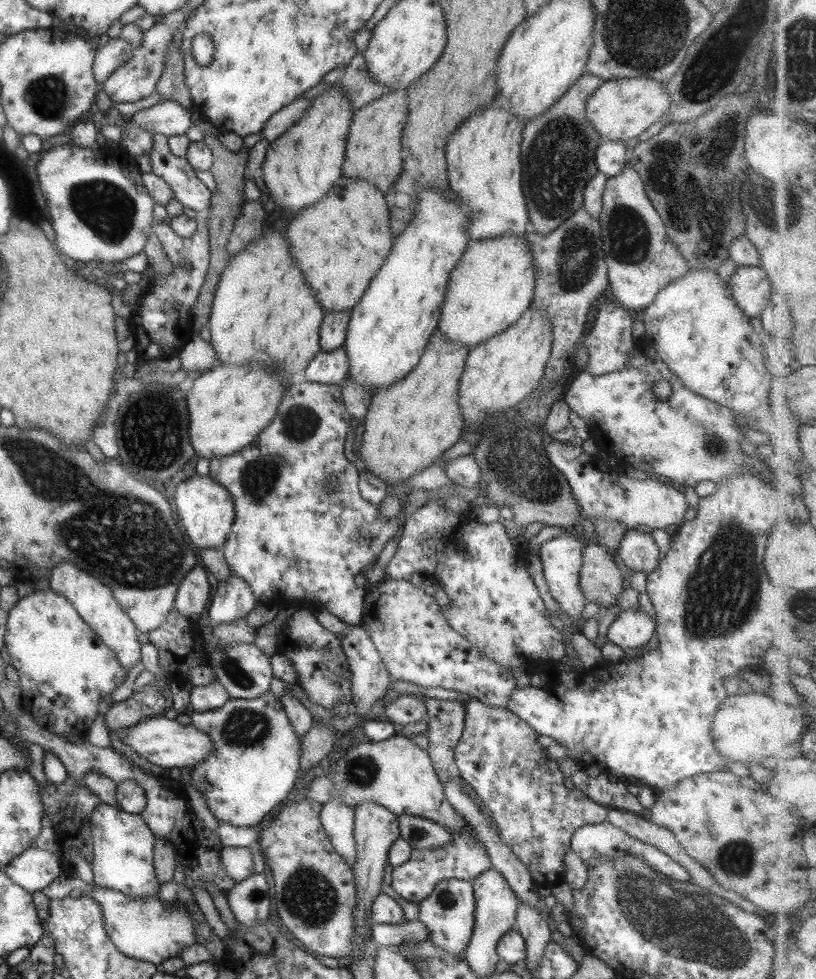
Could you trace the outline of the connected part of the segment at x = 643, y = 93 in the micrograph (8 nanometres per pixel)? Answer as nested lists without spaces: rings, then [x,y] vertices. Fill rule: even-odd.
[[[621,78],[603,81],[585,101],[584,115],[599,136],[599,140],[625,142],[645,132],[653,122],[660,120],[671,103],[663,84],[649,78]]]

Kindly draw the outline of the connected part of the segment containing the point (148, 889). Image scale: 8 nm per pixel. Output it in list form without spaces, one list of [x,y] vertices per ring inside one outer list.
[[[100,803],[91,815],[90,825],[92,848],[90,868],[94,884],[122,892],[131,898],[158,894],[160,884],[154,873],[152,859],[154,835],[143,819],[136,814],[127,814],[116,806]]]

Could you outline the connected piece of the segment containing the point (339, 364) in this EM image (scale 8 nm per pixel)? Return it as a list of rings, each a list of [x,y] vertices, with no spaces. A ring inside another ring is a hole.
[[[345,349],[320,351],[304,368],[305,378],[309,382],[323,385],[340,384],[348,369]]]

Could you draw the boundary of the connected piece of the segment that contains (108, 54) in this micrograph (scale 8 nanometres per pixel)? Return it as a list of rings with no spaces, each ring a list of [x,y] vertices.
[[[105,38],[106,43],[96,49],[92,64],[93,76],[96,84],[102,85],[105,79],[125,64],[132,55],[133,47],[125,40]]]

